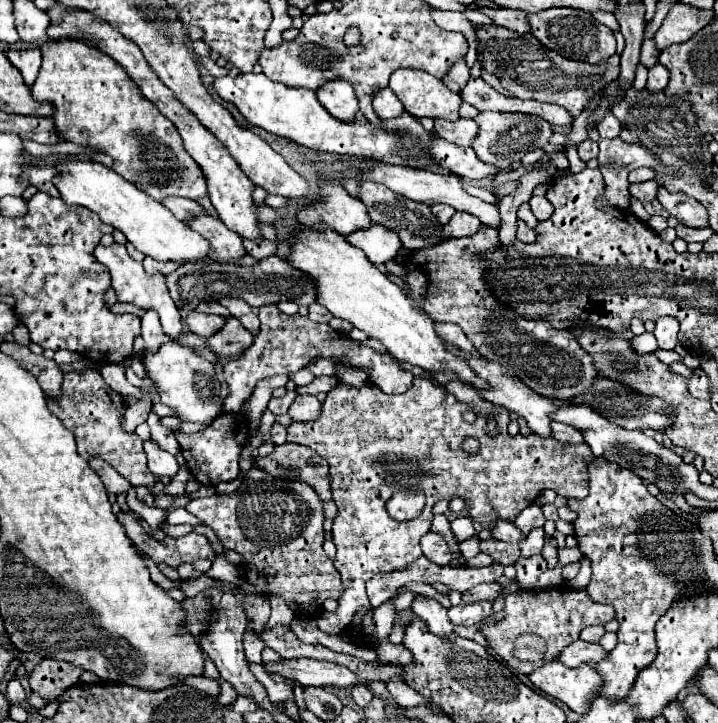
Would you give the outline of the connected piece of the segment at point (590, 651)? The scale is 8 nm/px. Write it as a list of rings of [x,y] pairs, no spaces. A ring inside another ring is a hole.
[[[575,640],[575,644],[569,644],[567,648],[563,648],[563,652],[559,652],[557,660],[569,668],[577,668],[579,664],[599,662],[599,660],[603,660],[603,656],[607,656],[607,652],[603,652],[603,648],[599,644]]]

